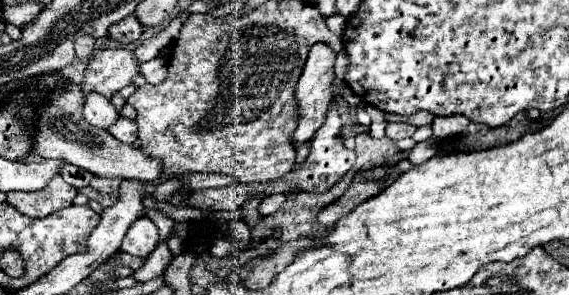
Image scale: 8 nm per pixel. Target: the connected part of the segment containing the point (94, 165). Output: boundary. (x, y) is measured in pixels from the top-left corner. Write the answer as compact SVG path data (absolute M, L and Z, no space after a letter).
M69 82L65 90L51 96L51 100L39 112L39 126L35 134L35 152L43 158L63 158L69 164L83 168L95 176L115 176L115 178L137 178L145 182L155 182L161 178L161 162L147 158L141 148L117 142L107 130L87 126L83 118L83 92L81 86Z

